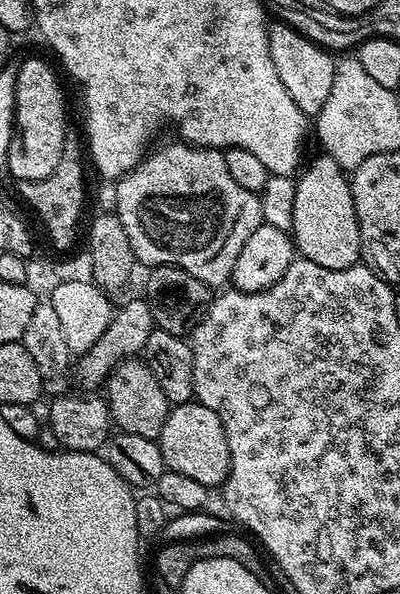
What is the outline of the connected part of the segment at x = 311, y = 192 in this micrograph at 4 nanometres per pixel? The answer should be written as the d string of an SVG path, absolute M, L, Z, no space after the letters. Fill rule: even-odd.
M324 152L318 153L318 158L313 158L296 175L295 181L295 204L293 205L293 229L291 237L296 253L302 258L311 260L323 268L332 270L342 270L358 265L362 261L361 257L361 237L359 236L359 224L355 216L355 204L351 196L349 187L349 178L346 171L341 169L339 164L330 154Z

